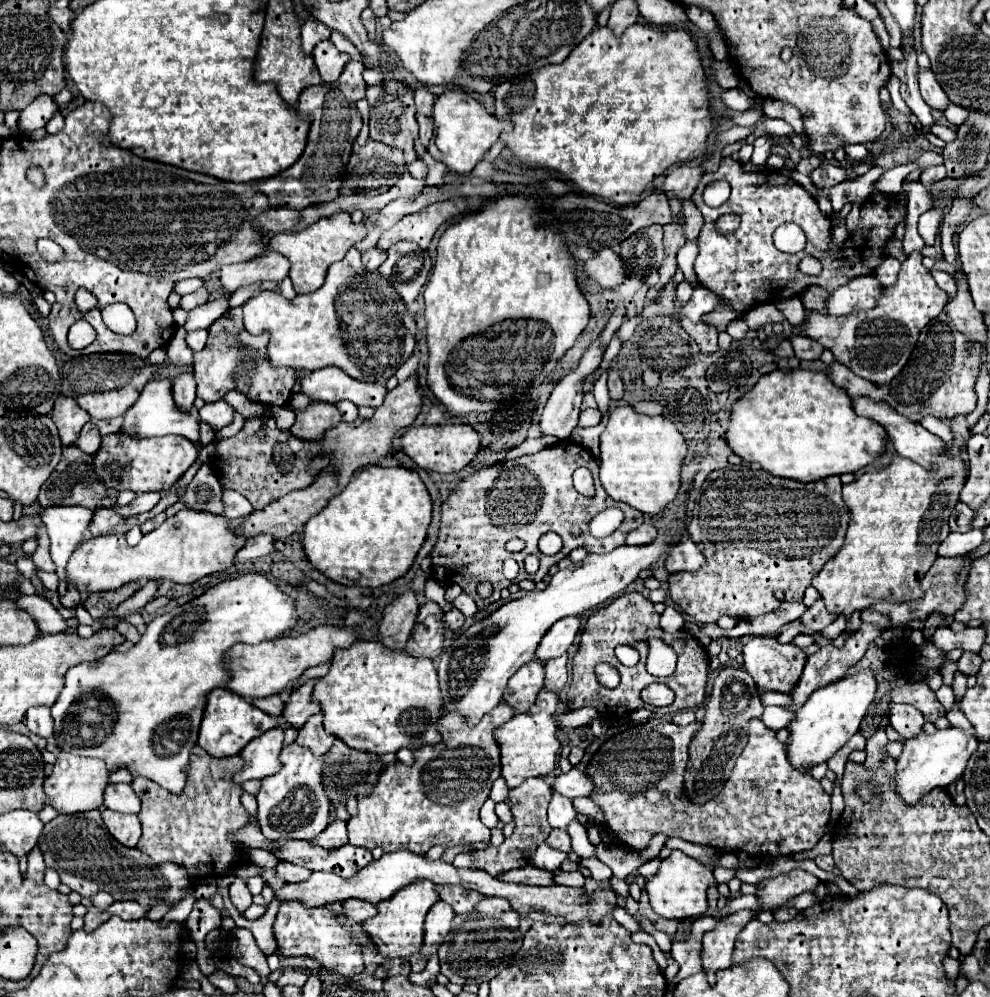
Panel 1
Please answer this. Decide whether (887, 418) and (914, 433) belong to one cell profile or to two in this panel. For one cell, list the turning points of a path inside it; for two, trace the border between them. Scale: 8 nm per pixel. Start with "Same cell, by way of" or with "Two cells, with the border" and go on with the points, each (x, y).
Same cell, by way of (901, 421)

